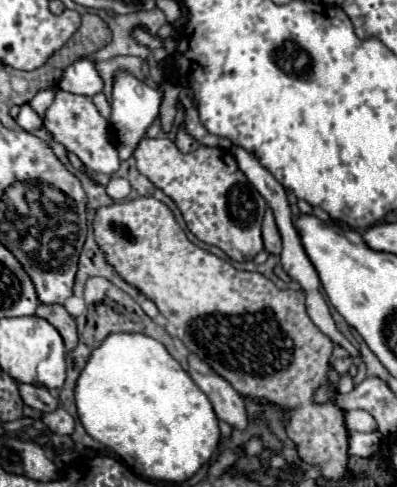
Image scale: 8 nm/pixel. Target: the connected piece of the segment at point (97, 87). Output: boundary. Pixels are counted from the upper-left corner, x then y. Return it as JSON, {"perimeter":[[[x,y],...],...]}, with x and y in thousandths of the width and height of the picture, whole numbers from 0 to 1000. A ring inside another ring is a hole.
{"perimeter":[[[202,121],[191,129],[181,129],[166,146],[156,166],[146,170],[146,179],[156,187],[171,191],[191,191],[191,195],[217,195],[217,199],[237,199],[247,191],[262,187],[262,166],[247,154],[242,138],[232,125],[222,121]]]}

